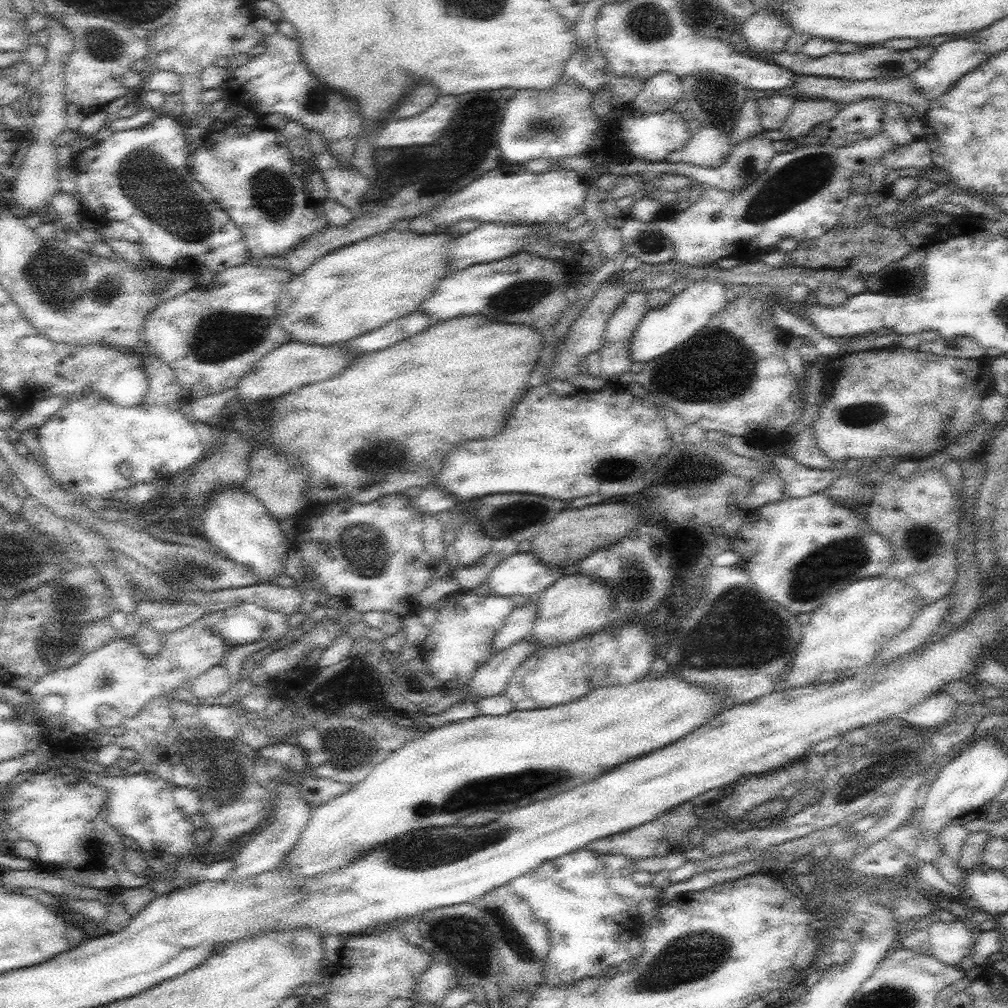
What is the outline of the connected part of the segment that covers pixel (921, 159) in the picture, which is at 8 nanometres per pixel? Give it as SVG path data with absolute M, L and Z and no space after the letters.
M924 136L917 137L912 144L896 146L889 150L882 160L884 160L888 172L910 168L910 166L931 167L935 164L931 157L928 141Z

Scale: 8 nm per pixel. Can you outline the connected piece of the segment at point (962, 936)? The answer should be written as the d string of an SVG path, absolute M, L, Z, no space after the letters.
M942 916L930 922L932 954L950 966L957 966L962 958L972 956L976 936L973 924L965 920L956 918L955 922L946 922Z

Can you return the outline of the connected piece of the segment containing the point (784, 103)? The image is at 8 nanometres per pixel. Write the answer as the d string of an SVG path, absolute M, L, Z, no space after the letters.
M780 92L778 95L772 95L772 97L757 99L757 109L760 113L763 130L779 129L786 122L797 99L795 94L788 92Z

